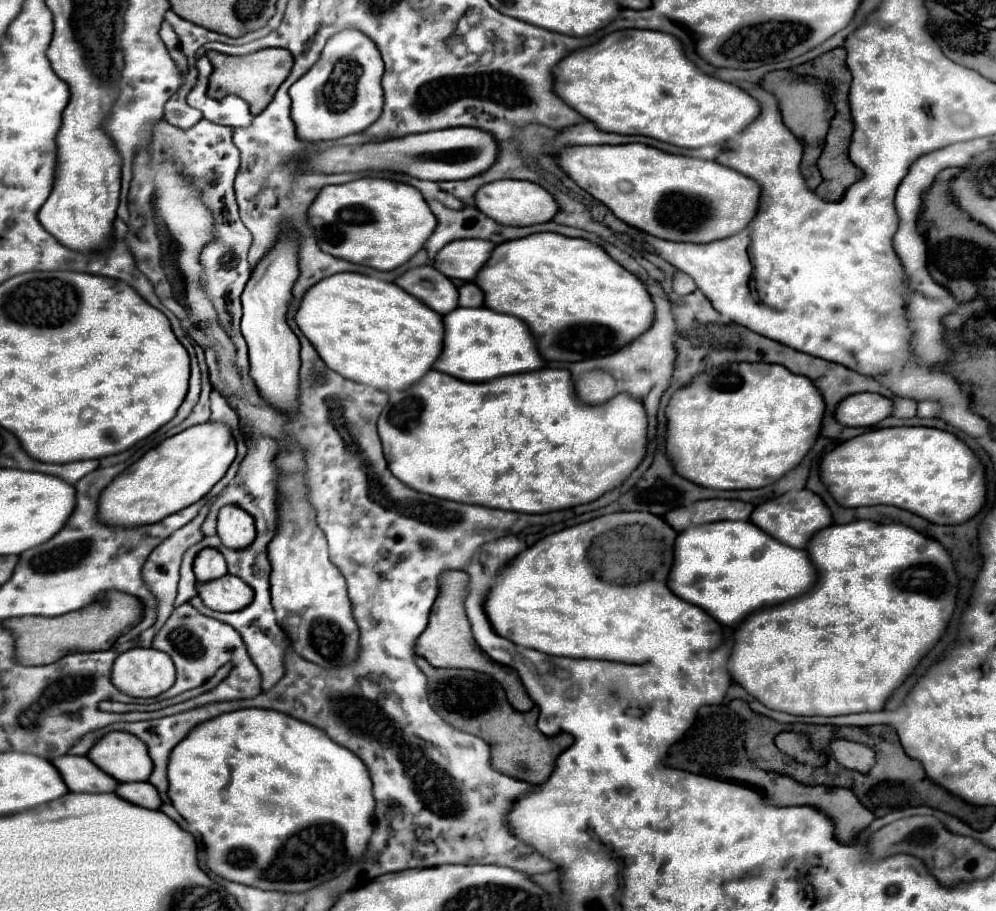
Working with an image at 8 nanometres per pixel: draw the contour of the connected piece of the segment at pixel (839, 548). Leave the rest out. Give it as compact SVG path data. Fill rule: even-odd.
M853 521L821 529L811 537L807 555L817 569L817 581L811 591L783 601L783 605L759 609L739 629L733 629L733 651L727 671L735 683L765 707L789 715L881 711L889 695L939 641L953 615L957 575L951 557L939 541L907 525L879 525L873 521Z

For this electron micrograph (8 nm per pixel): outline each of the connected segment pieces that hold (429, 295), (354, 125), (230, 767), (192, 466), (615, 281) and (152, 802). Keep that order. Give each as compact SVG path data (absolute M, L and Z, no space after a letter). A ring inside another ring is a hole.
M431 265L409 269L401 277L397 277L395 283L423 301L427 307L435 309L439 315L447 315L451 309L457 309L455 285Z
M345 29L333 35L321 59L311 67L303 79L291 85L289 95L293 99L291 117L297 127L297 135L305 141L329 141L339 139L351 133L365 131L375 123L383 111L383 59L377 45L355 29ZM341 67L343 73L337 73ZM327 89L341 89L341 97L335 97L335 103L327 103Z
M239 709L231 711L225 715L219 715L211 721L205 721L203 725L197 725L173 751L169 757L169 767L167 767L167 779L169 779L169 799L177 813L195 829L199 831L205 853L207 853L207 867L227 879L235 881L241 885L257 887L257 889L267 889L267 891L285 891L285 893L303 893L313 889L315 885L335 879L341 875L351 863L359 861L363 857L363 851L369 843L369 837L373 833L375 825L375 799L371 793L371 781L367 767L363 761L351 753L349 749L337 745L323 733L319 727L313 727L305 721L299 721L295 717L289 717L279 711L271 709Z
M201 423L189 427L119 473L99 495L99 521L103 525L151 525L163 517L197 503L227 473L235 459L235 439L223 423Z
M535 233L497 245L491 253L491 261L487 261L479 277L475 277L475 283L485 293L485 307L527 323L545 361L583 361L609 355L631 343L653 323L651 297L633 273L615 263L599 245L585 239L569 239L559 233Z
M119 783L119 789L115 789L119 797L123 797L129 803L141 805L145 809L159 809L161 799L157 795L157 789L151 783Z

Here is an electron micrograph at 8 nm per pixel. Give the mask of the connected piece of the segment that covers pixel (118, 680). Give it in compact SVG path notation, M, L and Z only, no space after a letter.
M135 647L115 659L111 683L131 697L157 697L175 683L175 665L163 651Z

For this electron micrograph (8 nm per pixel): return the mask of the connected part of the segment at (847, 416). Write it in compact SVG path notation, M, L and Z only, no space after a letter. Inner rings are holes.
M855 393L837 405L835 419L847 427L871 427L889 417L891 409L891 401L879 393Z

